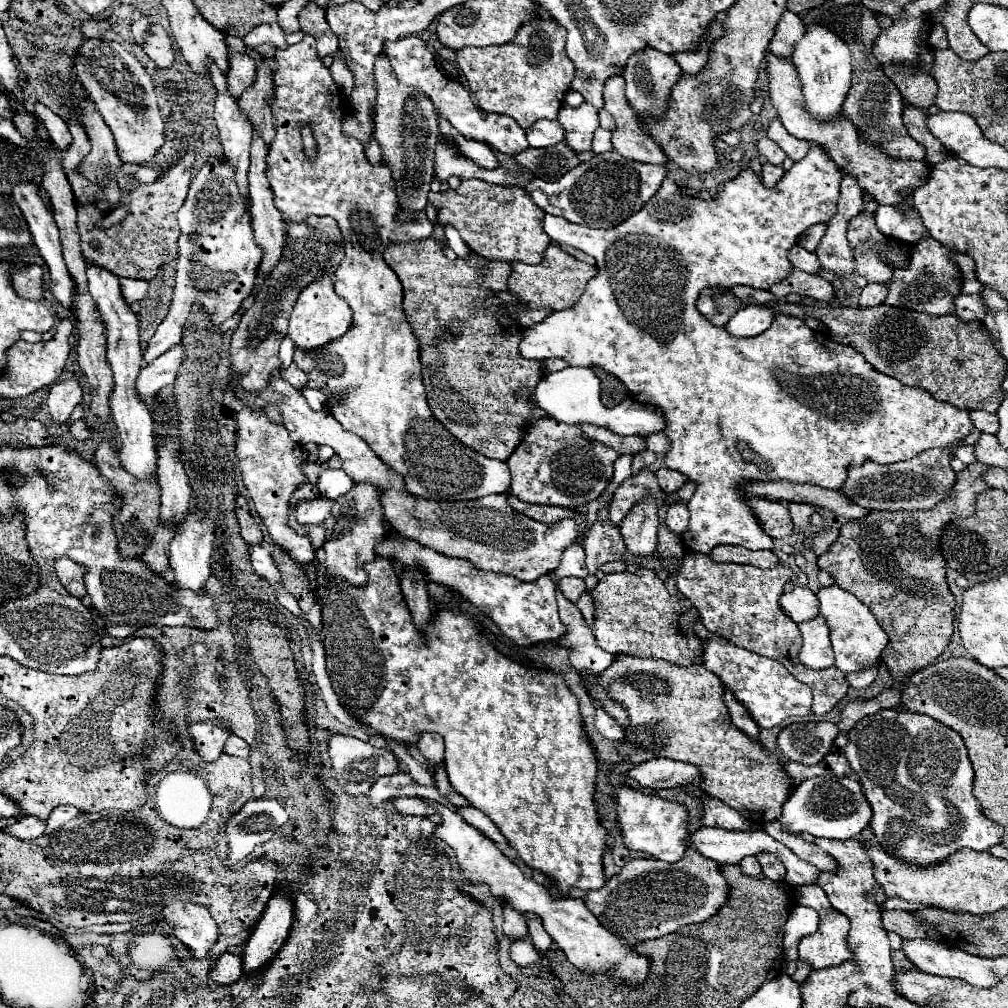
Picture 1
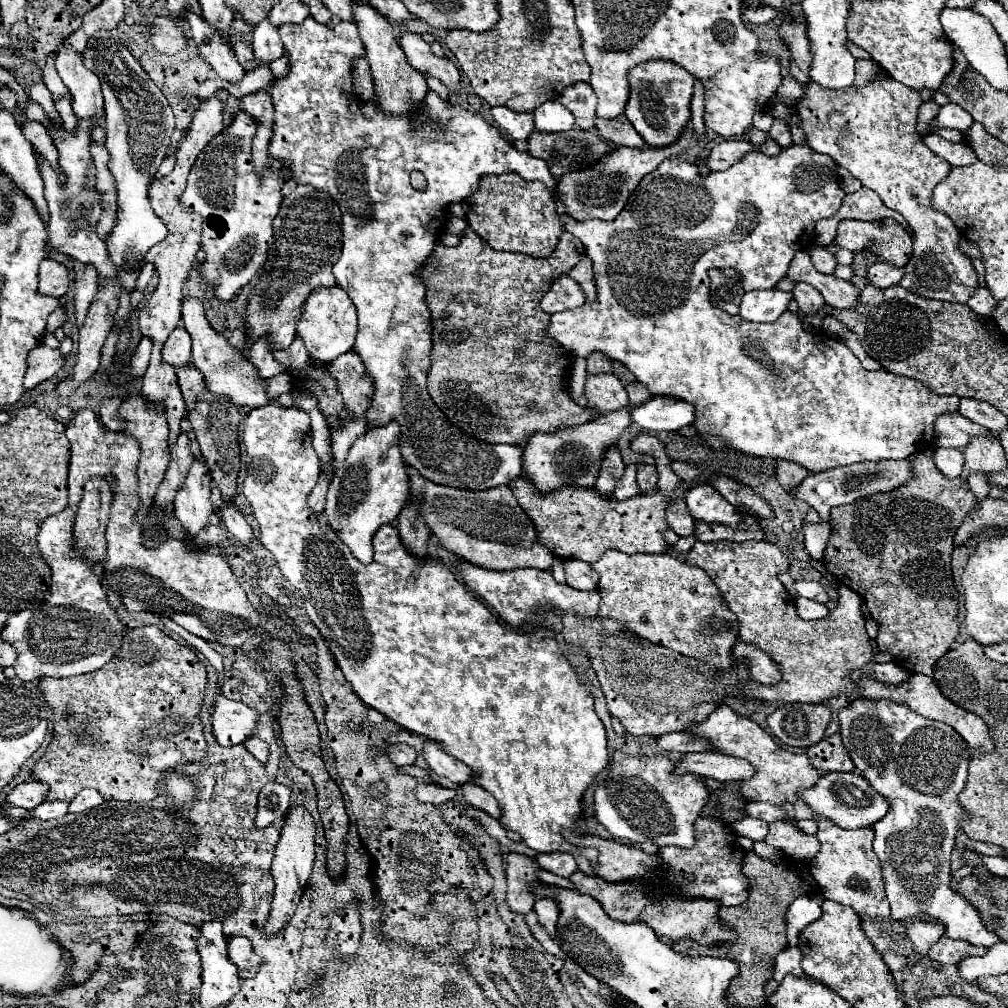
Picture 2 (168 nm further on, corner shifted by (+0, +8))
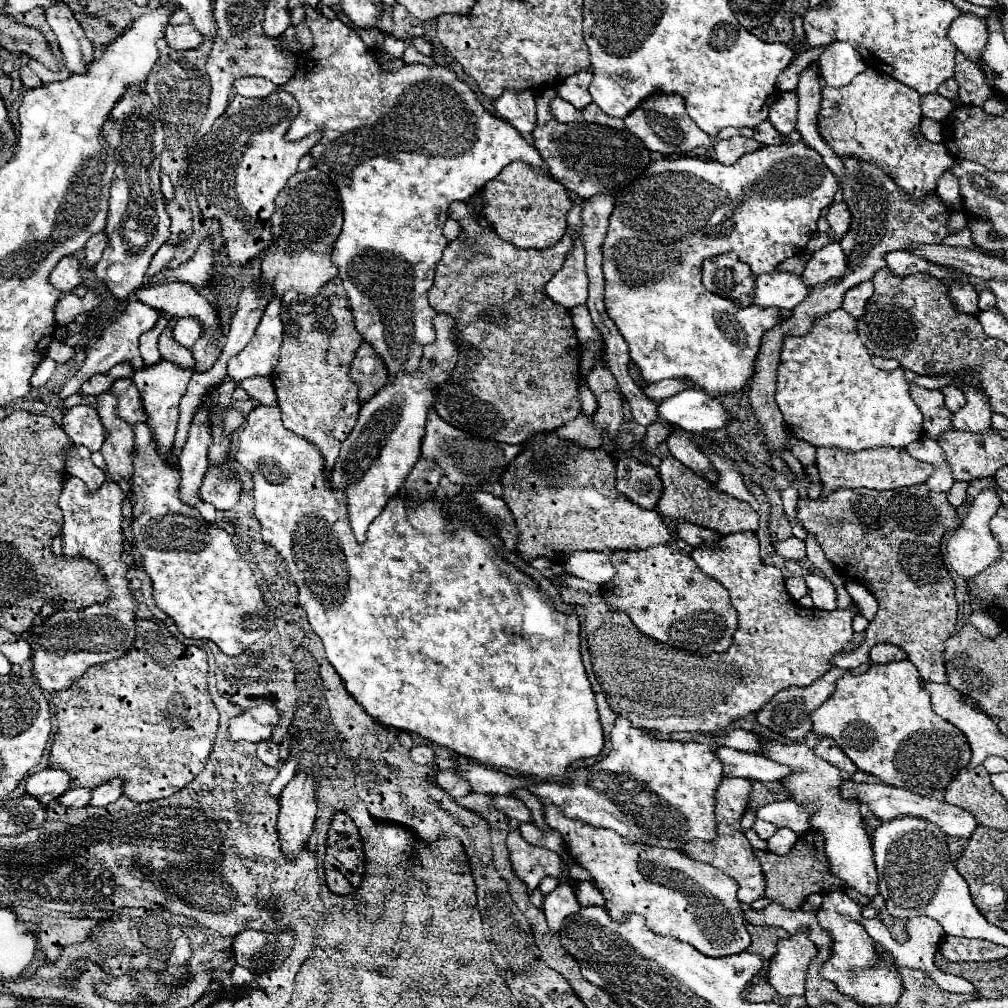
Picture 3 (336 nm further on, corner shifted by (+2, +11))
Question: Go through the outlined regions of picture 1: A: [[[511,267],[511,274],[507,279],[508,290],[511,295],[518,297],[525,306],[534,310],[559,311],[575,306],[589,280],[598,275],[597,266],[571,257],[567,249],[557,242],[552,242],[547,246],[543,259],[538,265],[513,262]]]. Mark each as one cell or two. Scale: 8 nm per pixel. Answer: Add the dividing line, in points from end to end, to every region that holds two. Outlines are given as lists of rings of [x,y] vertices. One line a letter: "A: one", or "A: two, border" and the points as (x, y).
A: one

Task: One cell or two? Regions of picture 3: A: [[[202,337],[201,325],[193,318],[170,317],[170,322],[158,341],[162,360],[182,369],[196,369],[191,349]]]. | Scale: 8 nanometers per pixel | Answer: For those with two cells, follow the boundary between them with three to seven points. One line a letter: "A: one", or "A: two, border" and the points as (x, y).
A: two, border (174, 319), (171, 331), (172, 337), (190, 350)

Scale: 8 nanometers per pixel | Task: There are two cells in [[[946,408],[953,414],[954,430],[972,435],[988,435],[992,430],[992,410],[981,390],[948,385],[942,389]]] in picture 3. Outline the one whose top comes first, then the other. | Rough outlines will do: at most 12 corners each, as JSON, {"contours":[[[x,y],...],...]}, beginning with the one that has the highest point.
{"contours":[[[948,385],[942,389],[946,408],[952,414],[966,407],[962,389]],[[974,387],[962,392],[967,405],[953,414],[954,430],[988,435],[992,410]]]}

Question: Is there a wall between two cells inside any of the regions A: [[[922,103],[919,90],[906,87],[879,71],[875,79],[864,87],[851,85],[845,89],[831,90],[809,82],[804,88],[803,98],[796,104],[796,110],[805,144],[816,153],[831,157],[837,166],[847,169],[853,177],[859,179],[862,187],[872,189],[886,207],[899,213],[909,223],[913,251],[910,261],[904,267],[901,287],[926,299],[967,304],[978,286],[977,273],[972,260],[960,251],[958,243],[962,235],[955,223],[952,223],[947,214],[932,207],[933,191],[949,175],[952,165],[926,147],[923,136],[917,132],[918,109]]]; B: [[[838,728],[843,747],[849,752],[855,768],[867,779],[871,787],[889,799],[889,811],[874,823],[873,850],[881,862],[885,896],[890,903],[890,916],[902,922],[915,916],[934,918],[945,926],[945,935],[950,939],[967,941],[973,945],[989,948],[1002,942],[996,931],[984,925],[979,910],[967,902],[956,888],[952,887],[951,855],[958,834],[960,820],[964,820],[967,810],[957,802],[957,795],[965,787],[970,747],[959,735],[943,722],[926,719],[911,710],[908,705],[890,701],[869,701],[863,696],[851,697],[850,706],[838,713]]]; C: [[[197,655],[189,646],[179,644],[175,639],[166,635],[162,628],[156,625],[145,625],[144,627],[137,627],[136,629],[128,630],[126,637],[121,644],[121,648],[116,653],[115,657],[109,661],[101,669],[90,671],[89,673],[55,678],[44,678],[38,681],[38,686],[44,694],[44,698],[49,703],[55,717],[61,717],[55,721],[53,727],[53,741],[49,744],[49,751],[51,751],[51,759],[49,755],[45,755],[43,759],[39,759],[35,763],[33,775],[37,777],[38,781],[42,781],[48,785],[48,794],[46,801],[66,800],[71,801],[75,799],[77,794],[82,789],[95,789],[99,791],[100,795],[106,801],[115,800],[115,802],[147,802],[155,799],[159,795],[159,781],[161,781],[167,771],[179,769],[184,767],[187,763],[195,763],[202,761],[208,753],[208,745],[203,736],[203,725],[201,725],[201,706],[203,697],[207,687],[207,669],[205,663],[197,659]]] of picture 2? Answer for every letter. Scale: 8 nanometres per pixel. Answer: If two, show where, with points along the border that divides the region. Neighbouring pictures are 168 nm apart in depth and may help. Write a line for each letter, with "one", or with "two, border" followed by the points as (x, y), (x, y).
A: one
B: one
C: one

